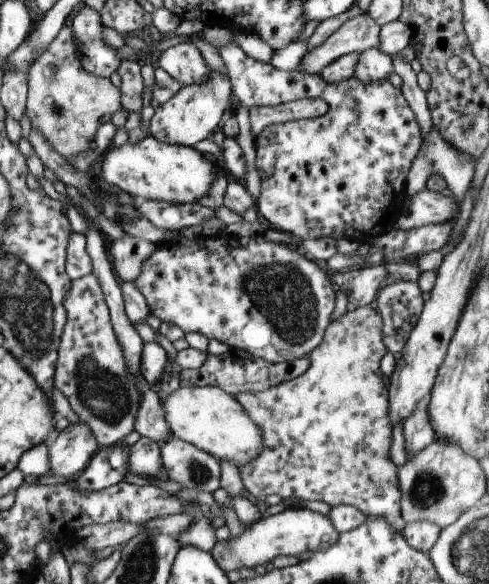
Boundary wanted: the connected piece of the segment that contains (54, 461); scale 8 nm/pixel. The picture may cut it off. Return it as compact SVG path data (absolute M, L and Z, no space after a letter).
M84 420L71 423L61 432L52 444L47 446L50 472L62 478L75 477L83 471L90 459L99 449L90 430L90 424Z

